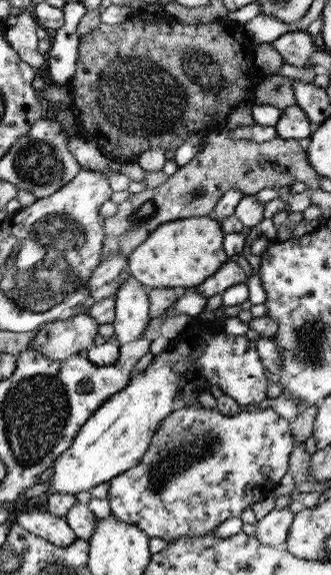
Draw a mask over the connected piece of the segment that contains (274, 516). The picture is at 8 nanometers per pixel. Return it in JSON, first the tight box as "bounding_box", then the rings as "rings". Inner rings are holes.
{"bounding_box":[254,508,294,548],"rings":[[[275,508],[265,518],[257,522],[254,536],[266,546],[283,548],[294,519],[291,510]]]}

